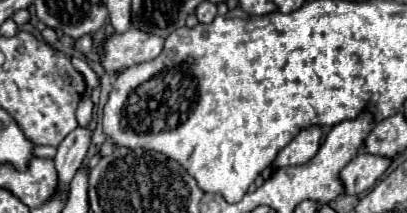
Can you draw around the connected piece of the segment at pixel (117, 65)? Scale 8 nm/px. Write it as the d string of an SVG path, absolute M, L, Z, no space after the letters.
M129 29L123 35L111 35L103 45L105 73L123 71L143 61L155 59L163 51L165 39L139 29Z

